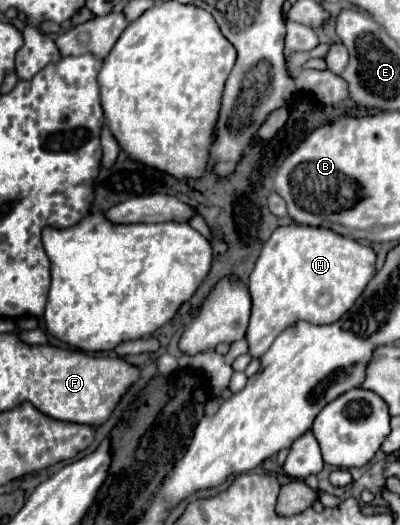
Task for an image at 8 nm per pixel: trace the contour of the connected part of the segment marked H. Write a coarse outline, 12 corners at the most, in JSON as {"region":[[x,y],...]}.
{"region":[[278,226],[248,280],[252,358],[298,320],[336,322],[376,252]]}

